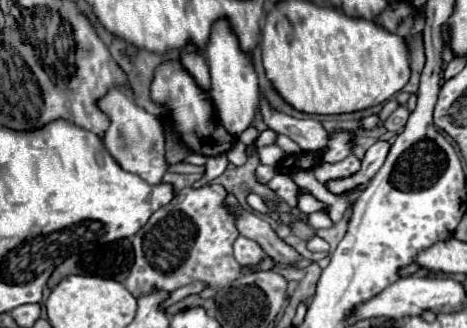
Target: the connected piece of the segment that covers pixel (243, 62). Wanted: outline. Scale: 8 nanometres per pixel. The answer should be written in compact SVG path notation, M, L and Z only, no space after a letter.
M218 20L212 28L212 36L206 48L206 60L210 72L209 68L206 68L205 56L200 56L194 46L188 46L180 58L184 68L192 74L197 85L205 90L210 89L216 120L226 128L226 132L232 138L240 138L240 134L252 124L254 112L258 108L258 78L254 66L250 64L250 58L240 50L240 44L232 34L230 24L226 20Z

